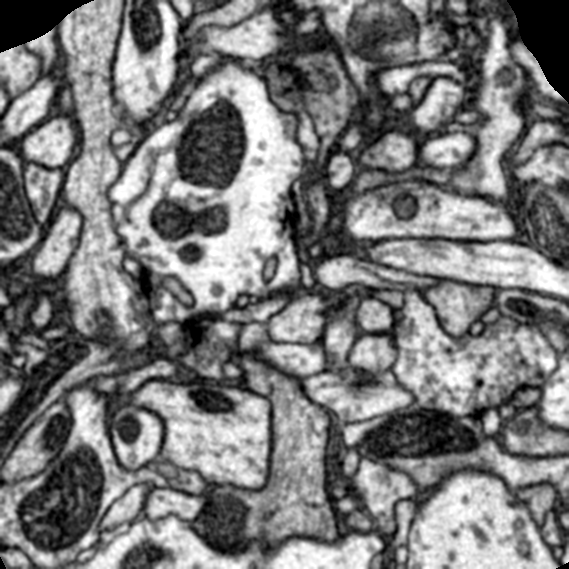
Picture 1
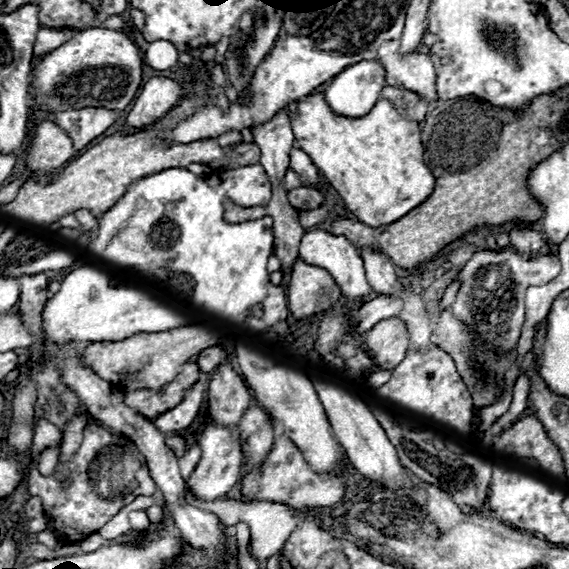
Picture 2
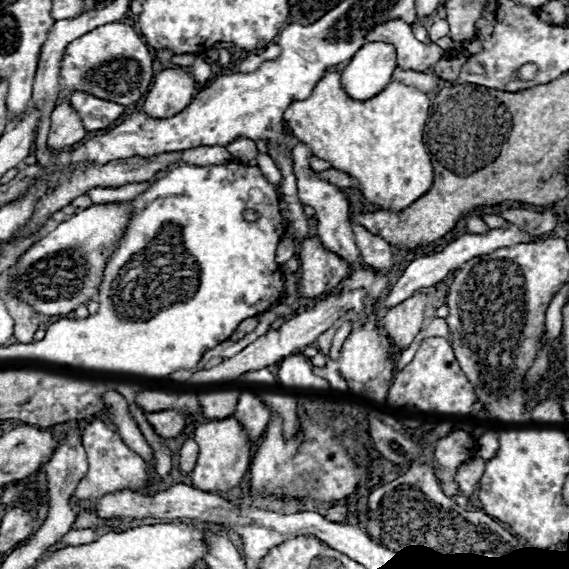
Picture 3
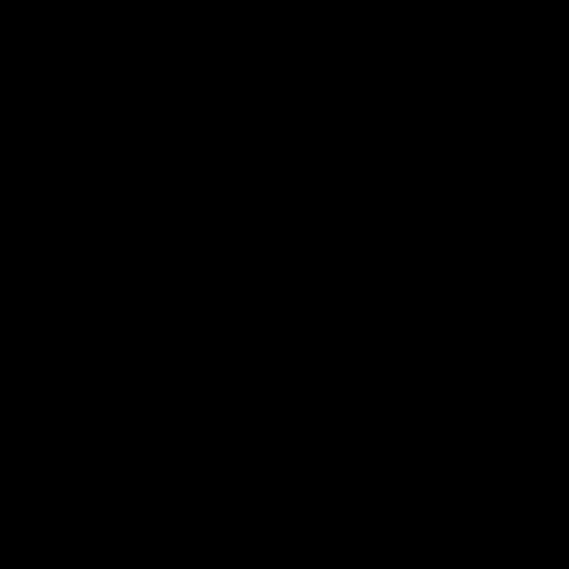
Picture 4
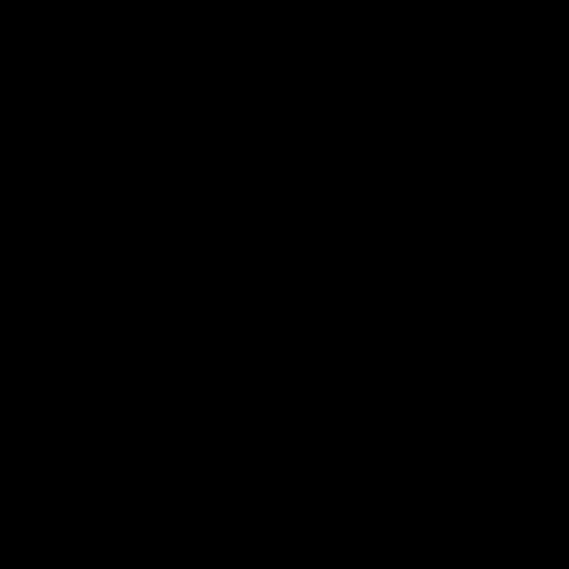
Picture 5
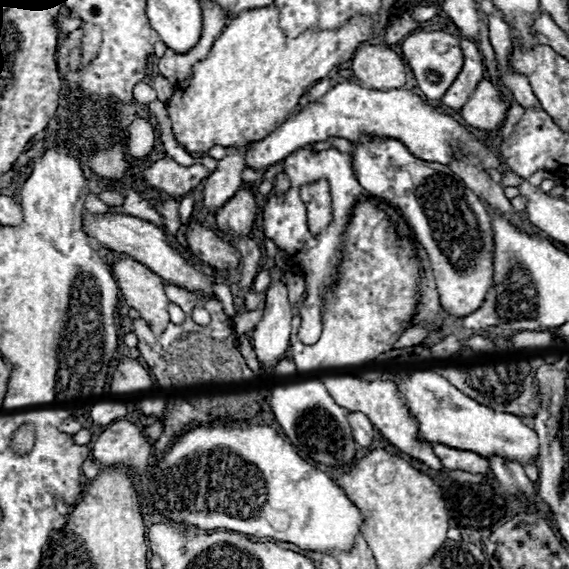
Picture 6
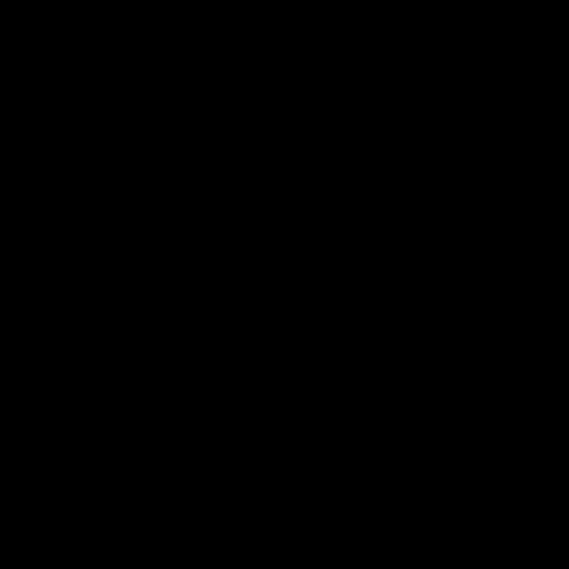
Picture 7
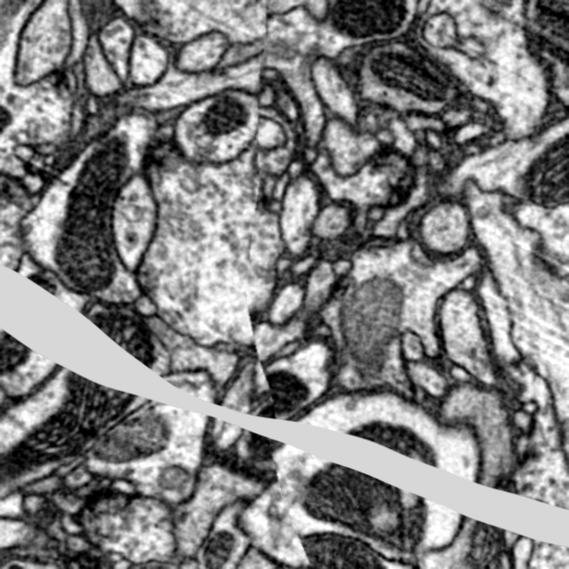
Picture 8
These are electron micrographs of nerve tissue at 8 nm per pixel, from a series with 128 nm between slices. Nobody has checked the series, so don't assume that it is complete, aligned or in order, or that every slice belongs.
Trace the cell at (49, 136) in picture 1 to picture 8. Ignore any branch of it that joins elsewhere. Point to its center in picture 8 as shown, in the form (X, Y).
(102, 82)

